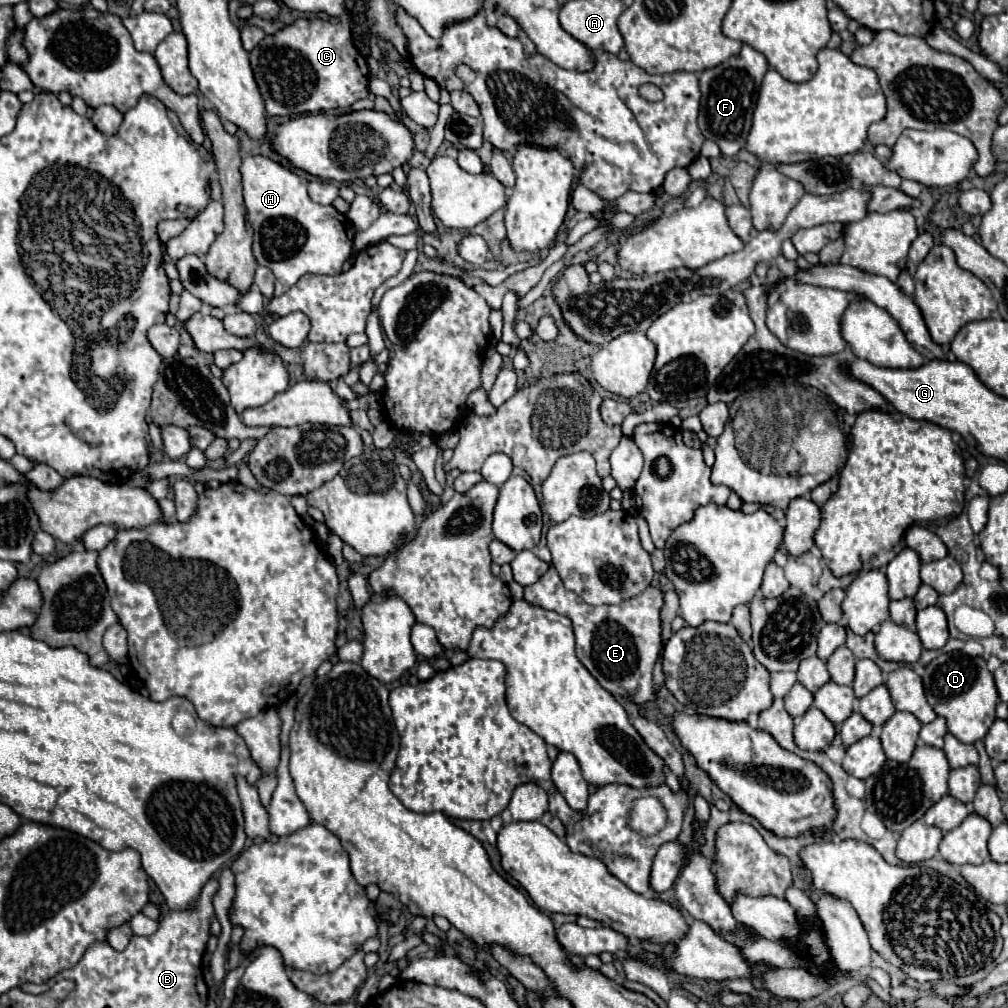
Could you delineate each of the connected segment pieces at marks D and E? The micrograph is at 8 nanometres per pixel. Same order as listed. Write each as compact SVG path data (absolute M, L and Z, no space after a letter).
M962 651L942 653L926 665L922 675L926 699L936 711L936 715L946 719L948 731L962 743L974 743L984 739L986 731L994 723L998 691L994 685L994 677L986 667L982 657L970 657Z
M550 567L534 585L524 587L524 601L534 607L556 611L572 621L576 635L576 655L592 677L612 695L628 697L634 703L654 699L652 667L660 655L660 609L664 605L658 587L646 587L638 597L626 599L620 605L586 605L582 597L562 585L560 575Z

